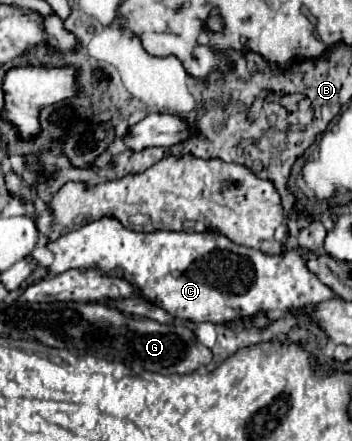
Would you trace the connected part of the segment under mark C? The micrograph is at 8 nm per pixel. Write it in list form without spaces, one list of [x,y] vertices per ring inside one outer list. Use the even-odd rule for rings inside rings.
[[[105,215],[51,241],[49,251],[55,257],[53,265],[49,265],[51,275],[59,275],[67,269],[101,269],[103,273],[109,273],[109,277],[125,277],[125,281],[137,289],[139,297],[153,301],[153,305],[161,305],[167,313],[173,313],[173,317],[181,317],[193,323],[209,321],[213,325],[227,325],[231,323],[231,309],[243,309],[243,301],[257,301],[259,305],[309,305],[333,297],[333,291],[307,269],[305,261],[291,245],[287,244],[285,255],[275,257],[251,247],[237,245],[225,235],[213,231],[135,233],[125,229],[117,217]]]

